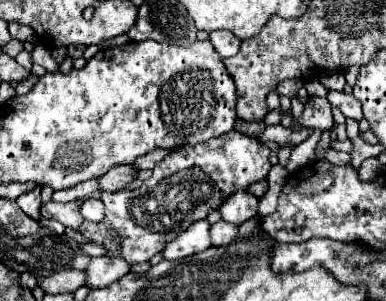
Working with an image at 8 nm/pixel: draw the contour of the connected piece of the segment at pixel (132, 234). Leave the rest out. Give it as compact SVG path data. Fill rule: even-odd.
M231 131L207 143L177 147L153 169L153 175L139 189L115 193L99 191L97 199L105 199L105 219L101 223L87 221L79 213L83 205L79 201L49 201L41 205L41 215L81 231L93 243L103 243L109 257L119 255L129 263L143 263L163 251L165 243L175 239L175 235L185 231L191 223L205 219L213 209L219 209L229 195L265 179L271 169L269 155L271 151L259 139ZM113 235L117 235L117 241L113 241Z

